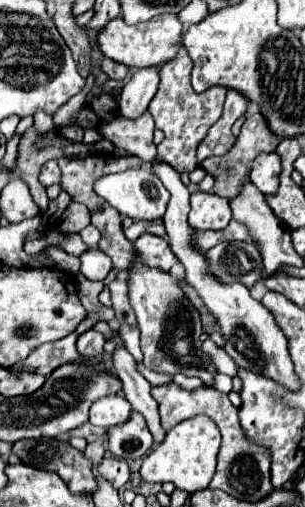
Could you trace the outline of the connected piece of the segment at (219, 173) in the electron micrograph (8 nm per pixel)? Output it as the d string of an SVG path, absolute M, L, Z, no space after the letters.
M255 111L249 119L245 119L245 123L241 127L241 133L239 133L239 139L231 147L231 151L225 153L223 157L209 157L209 159L201 161L199 167L215 177L213 193L231 201L241 193L241 187L249 181L249 173L251 173L255 157L261 155L261 153L273 153L275 147L279 145L279 141L281 141L279 137L273 137L273 133L269 133L269 129L265 129L265 121L261 121L261 113Z

